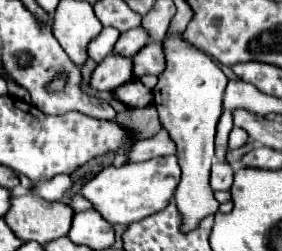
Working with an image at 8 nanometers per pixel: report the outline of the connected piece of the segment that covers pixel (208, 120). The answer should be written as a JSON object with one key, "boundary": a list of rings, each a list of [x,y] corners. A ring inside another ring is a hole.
{"boundary":[[[168,32],[162,46],[166,56],[166,70],[158,76],[158,84],[154,88],[154,104],[158,108],[164,130],[176,144],[182,178],[174,198],[184,218],[184,230],[192,230],[204,216],[216,214],[218,210],[218,202],[214,200],[212,188],[208,186],[208,174],[214,160],[214,134],[218,118],[222,114],[222,96],[228,78],[212,62],[212,58],[190,44],[182,32]]]}

